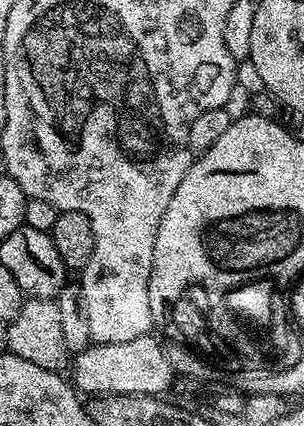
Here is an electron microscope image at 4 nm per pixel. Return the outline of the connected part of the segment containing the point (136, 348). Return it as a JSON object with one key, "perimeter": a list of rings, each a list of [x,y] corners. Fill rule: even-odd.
{"perimeter":[[[150,334],[131,338],[131,342],[115,342],[114,344],[93,344],[76,353],[72,365],[71,380],[82,393],[112,394],[126,392],[132,396],[144,394],[155,396],[165,394],[173,384],[175,373],[169,361],[168,351]]]}

